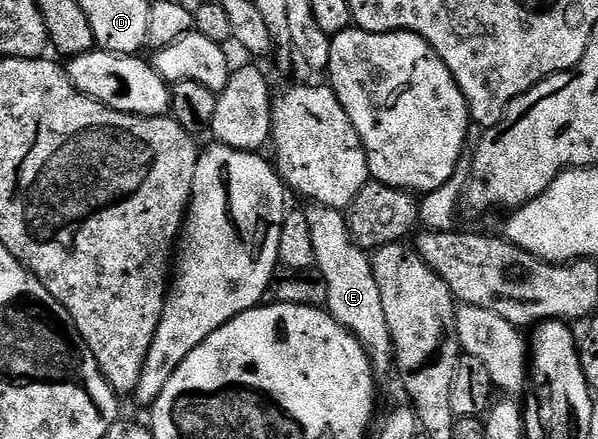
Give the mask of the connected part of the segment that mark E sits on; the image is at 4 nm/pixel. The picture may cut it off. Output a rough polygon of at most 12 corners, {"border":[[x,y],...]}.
{"border":[[342,210],[304,212],[327,312],[374,370],[395,365],[370,254]]}

